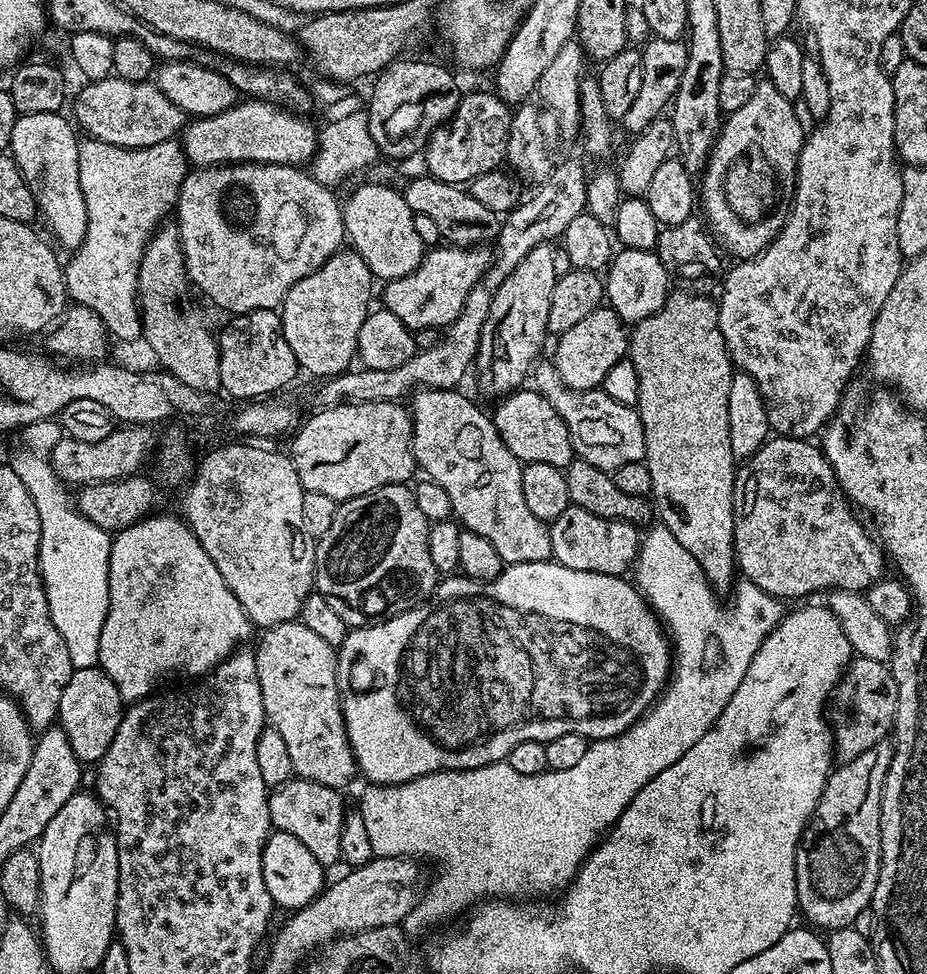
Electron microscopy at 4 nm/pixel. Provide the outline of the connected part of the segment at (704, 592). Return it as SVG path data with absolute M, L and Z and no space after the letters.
M659 522L653 524L653 528L648 533L646 531L643 533L640 542L640 550L634 565L634 573L636 572L634 583L644 595L645 600L648 601L653 612L660 617L670 637L674 659L672 671L662 695L640 719L635 720L622 734L611 736L605 740L591 741L586 755L577 764L570 766L570 770L558 770L557 772L549 770L542 774L518 774L518 770L513 770L507 762L501 762L478 766L477 768L467 768L466 770L431 772L401 784L368 784L365 787L365 792L360 796L358 815L362 818L362 822L366 822L366 834L370 838L373 853L376 856L407 856L420 862L433 860L436 863L437 880L429 888L427 885L423 889L416 909L408 915L407 923L409 925L413 924L414 927L420 928L423 924L436 924L439 920L446 919L447 916L456 916L459 912L461 914L467 913L473 906L493 898L536 898L539 897L536 896L539 892L544 895L541 897L548 898L551 892L563 893L568 885L576 879L581 864L587 860L592 849L600 843L608 829L615 824L622 814L622 810L626 810L626 806L630 806L634 794L638 794L638 790L642 790L642 786L646 786L646 782L650 782L655 776L662 774L662 770L666 770L666 766L674 766L674 762L678 762L678 758L682 758L682 754L686 754L686 750L690 750L690 746L694 746L694 742L698 742L698 738L702 738L702 734L706 734L706 730L710 730L710 726L714 726L718 714L722 714L722 710L726 710L726 702L730 702L734 690L738 690L742 678L746 678L746 670L750 670L750 662L754 658L754 654L758 654L764 639L776 629L782 615L781 601L777 600L775 596L766 594L749 580L741 579L731 593L733 596L728 608L723 608L720 605L721 597L708 583L702 566L698 566L698 562L694 562L694 554L690 554L690 550L686 550L686 546L682 546L682 542L678 542L678 538L674 538L674 534L670 534L666 525Z

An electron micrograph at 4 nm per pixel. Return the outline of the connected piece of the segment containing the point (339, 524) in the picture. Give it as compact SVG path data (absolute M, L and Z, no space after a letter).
M387 484L378 490L339 501L330 530L326 530L326 534L318 537L314 544L315 591L328 599L330 606L334 606L334 610L349 626L364 626L370 618L384 618L415 608L431 596L438 583L438 573L430 558L429 523L422 510L418 510L418 502L414 502L414 494L408 484Z

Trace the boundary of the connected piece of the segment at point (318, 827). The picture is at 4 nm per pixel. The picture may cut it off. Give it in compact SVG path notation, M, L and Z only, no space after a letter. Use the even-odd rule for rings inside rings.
M293 778L286 783L278 785L268 793L268 809L270 810L270 822L277 832L294 834L314 858L325 866L331 866L340 860L342 850L342 826L346 809L344 800L337 789L330 786L322 786L318 782Z

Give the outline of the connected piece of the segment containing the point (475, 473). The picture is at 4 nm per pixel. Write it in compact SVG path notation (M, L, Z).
M421 388L411 397L412 456L419 471L446 490L452 516L467 531L487 538L505 565L552 560L549 525L534 518L522 494L520 460L506 450L491 415L462 393L454 388Z

